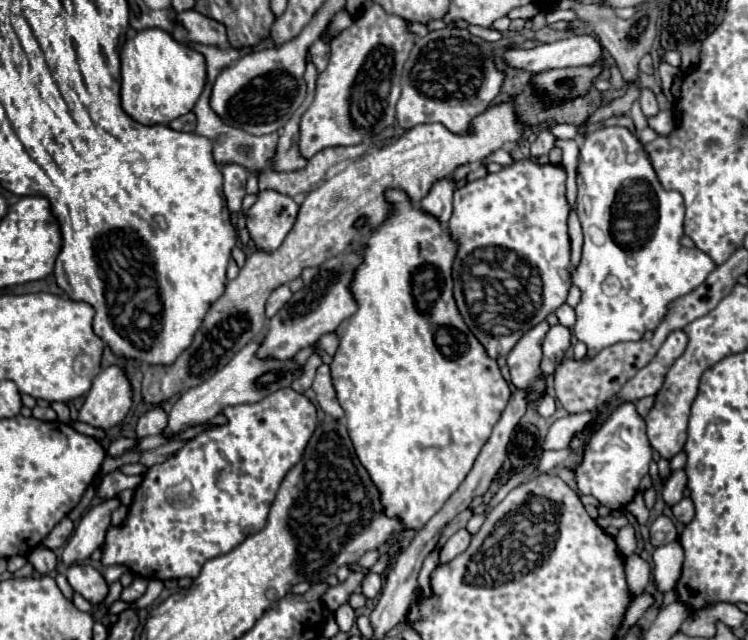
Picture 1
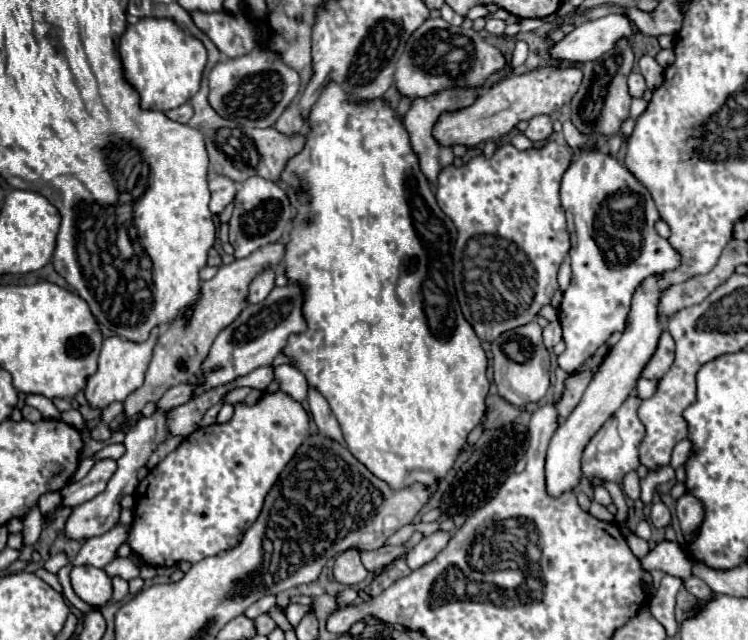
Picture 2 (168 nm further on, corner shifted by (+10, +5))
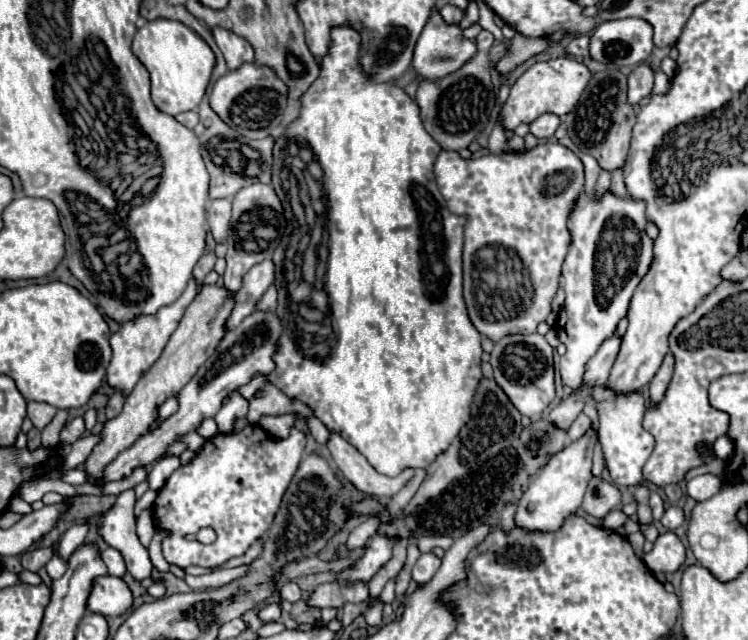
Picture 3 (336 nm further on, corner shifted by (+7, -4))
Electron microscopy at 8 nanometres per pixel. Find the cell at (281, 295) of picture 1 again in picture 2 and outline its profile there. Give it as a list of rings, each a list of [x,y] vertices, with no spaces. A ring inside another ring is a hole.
[[[266,268],[264,272],[260,272],[260,274],[252,280],[252,284],[250,284],[250,288],[248,288],[246,302],[250,302],[250,304],[262,302],[262,300],[270,294],[272,288],[274,288],[274,270],[272,270],[272,268]]]

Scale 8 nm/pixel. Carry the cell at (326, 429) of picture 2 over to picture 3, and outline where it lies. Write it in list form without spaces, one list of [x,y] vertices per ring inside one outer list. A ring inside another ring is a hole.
[[[333,431],[329,433],[327,449],[333,461],[337,463],[337,467],[341,469],[341,473],[355,487],[371,495],[393,497],[413,477],[413,469],[407,469],[407,473],[401,473],[399,477],[385,477],[377,473],[351,443],[347,443],[339,433],[333,433]]]

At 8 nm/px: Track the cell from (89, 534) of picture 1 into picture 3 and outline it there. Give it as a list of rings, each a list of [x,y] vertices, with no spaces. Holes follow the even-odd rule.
[[[127,489],[121,491],[111,509],[101,513],[99,519],[99,535],[107,545],[117,549],[127,565],[127,571],[137,579],[143,581],[151,577],[153,565],[149,561],[147,549],[139,543],[135,535],[135,491]]]

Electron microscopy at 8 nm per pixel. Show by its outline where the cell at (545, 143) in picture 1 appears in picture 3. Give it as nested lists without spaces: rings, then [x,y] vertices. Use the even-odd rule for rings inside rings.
[[[545,113],[543,117],[539,117],[539,119],[535,119],[535,121],[531,123],[531,133],[533,133],[537,139],[551,139],[553,133],[557,131],[559,123],[561,123],[559,117],[555,117],[555,115],[551,115],[551,113]]]

